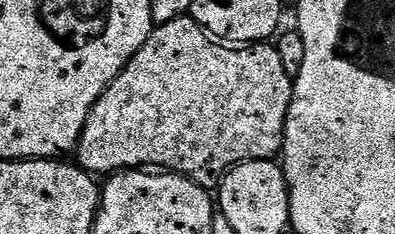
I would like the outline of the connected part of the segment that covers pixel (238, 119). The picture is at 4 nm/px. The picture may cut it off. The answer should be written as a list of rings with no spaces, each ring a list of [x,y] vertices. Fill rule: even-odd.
[[[183,17],[176,21],[159,23],[154,32],[144,41],[144,45],[128,61],[126,68],[115,77],[104,89],[104,93],[96,101],[92,113],[88,113],[88,121],[82,130],[82,136],[76,148],[77,166],[89,171],[98,177],[106,177],[111,173],[129,171],[131,169],[165,169],[170,173],[185,175],[193,183],[201,187],[213,188],[230,168],[238,163],[247,163],[250,159],[274,159],[282,150],[282,134],[286,128],[286,118],[290,102],[294,96],[294,79],[284,69],[280,62],[280,53],[277,46],[263,41],[253,45],[223,45],[215,41],[207,32],[203,31],[192,17]]]

